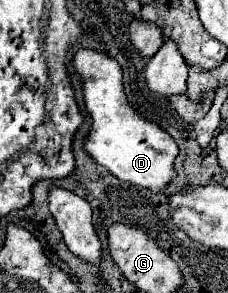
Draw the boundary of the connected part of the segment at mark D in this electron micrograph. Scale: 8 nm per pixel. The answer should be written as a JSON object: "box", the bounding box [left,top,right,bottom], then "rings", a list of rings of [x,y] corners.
{"box":[74,50,178,192],"rings":[[[78,50],[74,56],[74,68],[84,84],[84,102],[88,114],[92,116],[92,130],[84,144],[86,152],[122,182],[162,192],[176,176],[174,160],[178,156],[178,146],[172,136],[156,122],[140,116],[128,102],[122,68],[114,58],[94,50]]]}

